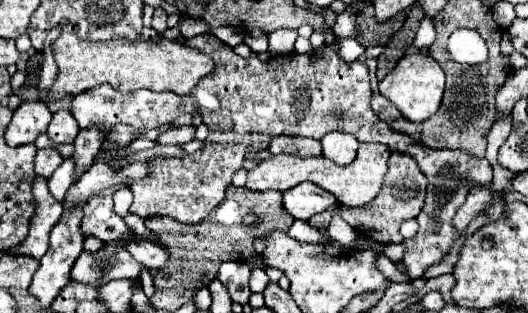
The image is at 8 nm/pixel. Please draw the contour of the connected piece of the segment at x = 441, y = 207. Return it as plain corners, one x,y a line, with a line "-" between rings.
410,144
406,154
410,154
416,160
418,168
428,178
426,202
416,218
420,230
414,238
402,242
406,248
404,258
402,258
404,274
406,274
406,278
416,280
416,278
424,276
426,268
442,262
450,254
452,244
460,238
460,230
456,230
452,226
452,218
458,212
458,208
464,204
464,200
468,196
468,186
472,186
476,182
490,182
492,168
486,158
476,158
476,156
468,154
466,150
448,150
448,148
446,150
430,150
430,148
424,148
418,144

